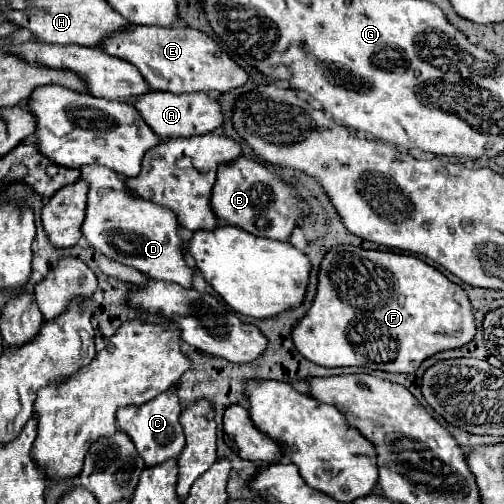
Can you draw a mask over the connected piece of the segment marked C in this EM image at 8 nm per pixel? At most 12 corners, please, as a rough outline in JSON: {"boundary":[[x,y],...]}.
{"boundary":[[174,393],[116,411],[146,467],[184,449]]}

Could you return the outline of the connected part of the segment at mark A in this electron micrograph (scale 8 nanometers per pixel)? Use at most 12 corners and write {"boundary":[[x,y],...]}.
{"boundary":[[148,91],[132,105],[158,137],[222,125],[206,93]]}

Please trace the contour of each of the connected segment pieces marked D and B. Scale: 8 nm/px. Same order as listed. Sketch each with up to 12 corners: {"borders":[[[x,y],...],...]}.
{"borders":[[[88,165],[92,249],[190,287],[172,211]],[[258,161],[218,167],[222,223],[286,241],[304,205]]]}

